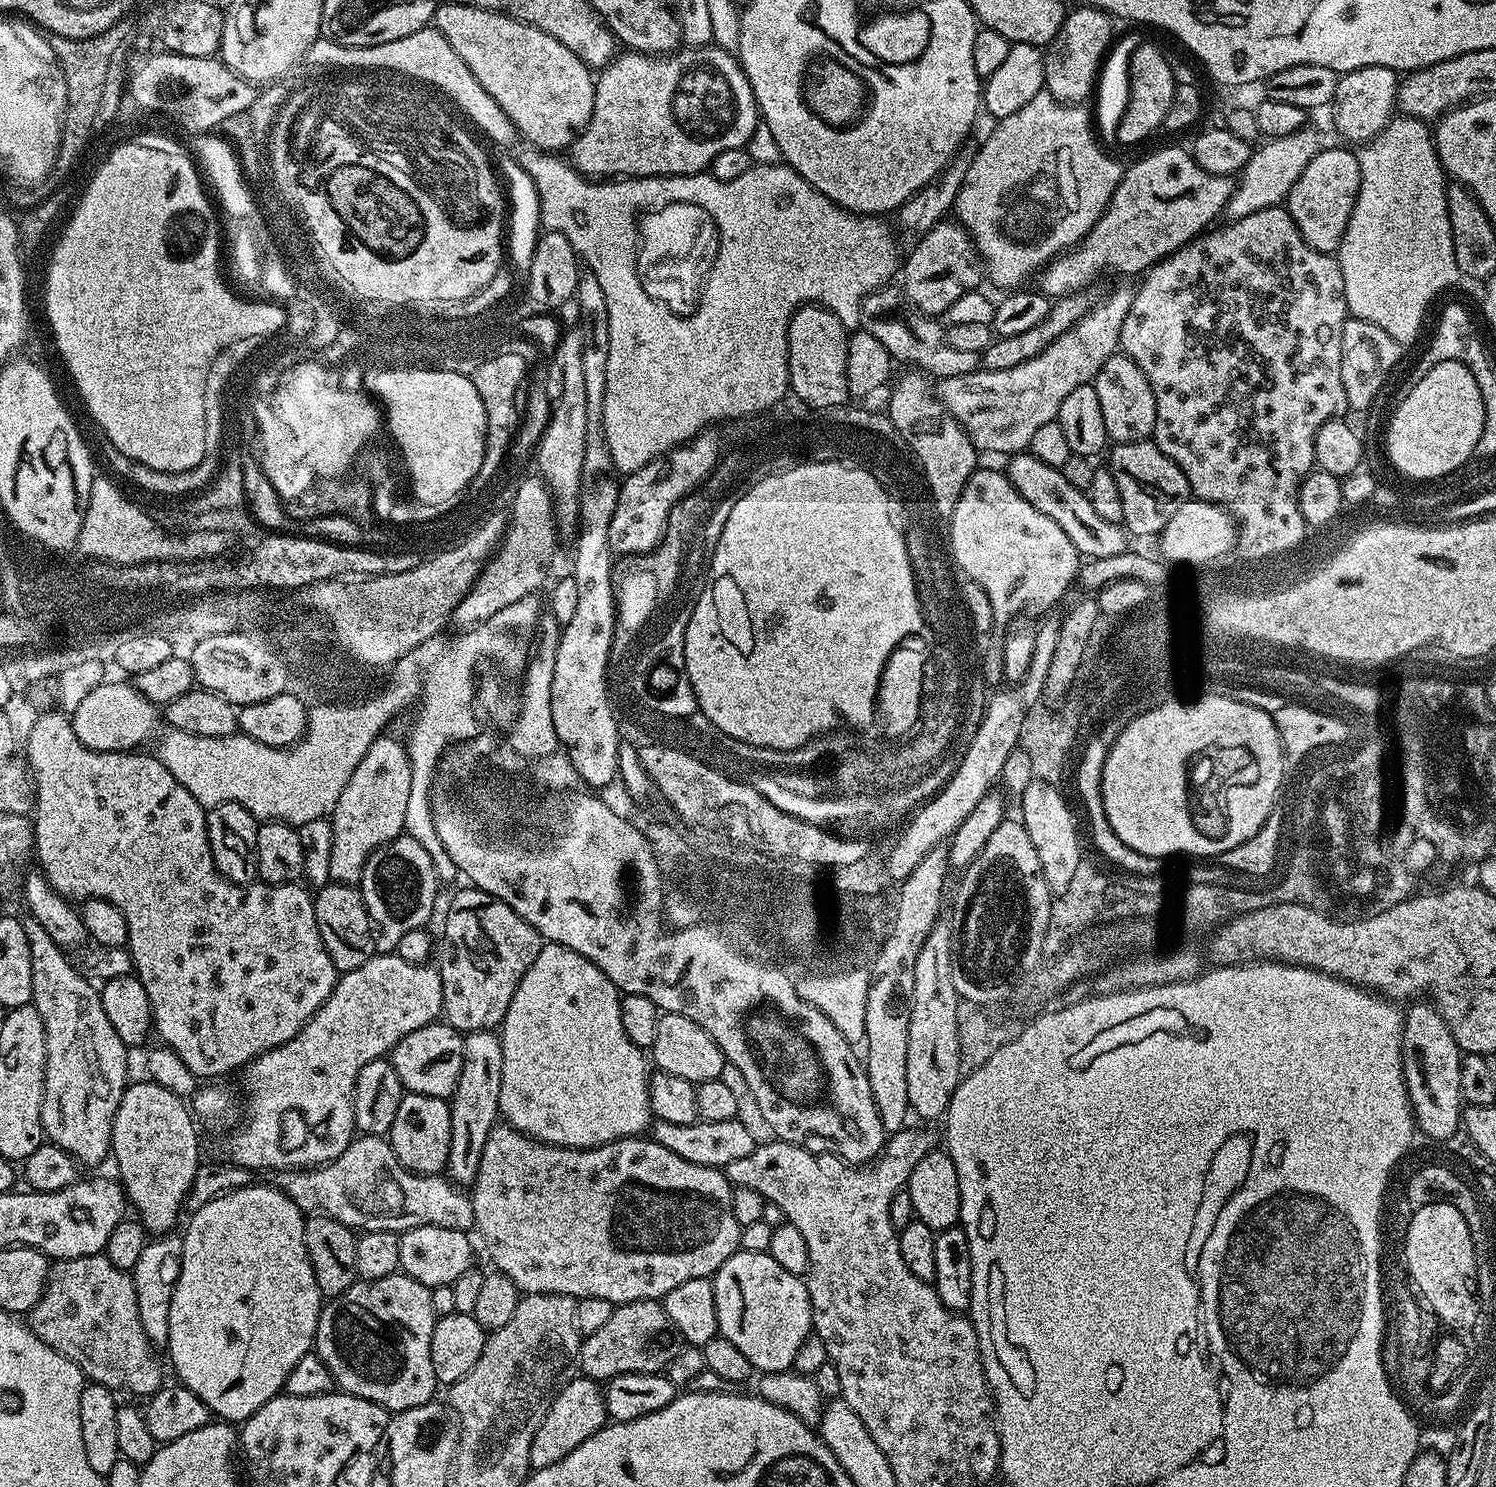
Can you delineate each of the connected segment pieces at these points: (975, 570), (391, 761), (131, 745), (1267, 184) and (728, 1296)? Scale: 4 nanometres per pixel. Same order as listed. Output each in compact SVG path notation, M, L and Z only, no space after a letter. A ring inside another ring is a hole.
M977 467L970 474L966 486L962 486L959 498L961 501L956 511L956 522L952 524L955 540L952 559L963 575L974 578L974 582L986 590L997 626L1010 623L1019 612L1044 612L1054 607L1067 594L1068 587L1077 583L1082 563L1080 551L1074 542L1070 542L1070 538L1066 538L1062 526L1058 526L1054 518L1046 518L1042 510L1034 510L1034 506L1030 506L1030 502L1026 502L1026 498L1014 490L1003 471Z
M381 734L366 750L362 762L350 774L342 798L331 814L334 851L330 854L330 874L337 884L359 885L366 862L375 848L397 840L404 832L406 806L411 786L411 762L403 739Z
M105 682L98 685L78 704L78 708L70 713L70 719L74 734L78 734L78 742L95 752L131 752L143 749L144 743L152 735L157 735L156 727L162 724L157 705L146 699L132 682Z
M1311 126L1299 128L1294 134L1277 136L1261 143L1253 151L1246 162L1244 171L1239 173L1235 181L1232 197L1228 200L1227 215L1232 220L1242 218L1246 214L1254 214L1258 210L1266 210L1283 205L1288 199L1294 182L1298 182L1298 174L1310 166L1310 158L1320 152L1322 141ZM1264 144L1264 145L1263 145ZM1261 146L1261 148L1259 148Z
M739 1250L716 1271L715 1276L711 1277L711 1282L714 1286L714 1306L718 1310L719 1335L725 1336L730 1342L734 1342L734 1346L738 1346L738 1350L742 1350L742 1354L746 1354L746 1358L750 1358L753 1369L759 1370L761 1373L789 1371L794 1362L794 1354L798 1354L798 1346L802 1346L802 1342L813 1331L812 1307L808 1297L807 1283L801 1277L790 1274L790 1270L782 1270L782 1266L778 1266L778 1262L774 1262L774 1258L769 1256L767 1252L742 1252Z

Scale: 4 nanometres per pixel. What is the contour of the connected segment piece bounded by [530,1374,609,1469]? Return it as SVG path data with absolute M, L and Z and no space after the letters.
M583 1374L577 1375L554 1398L550 1410L546 1410L546 1418L542 1418L542 1426L538 1426L538 1434L534 1434L534 1442L530 1446L532 1468L545 1468L554 1466L554 1462L562 1462L570 1450L582 1446L582 1442L603 1428L608 1419L603 1387Z

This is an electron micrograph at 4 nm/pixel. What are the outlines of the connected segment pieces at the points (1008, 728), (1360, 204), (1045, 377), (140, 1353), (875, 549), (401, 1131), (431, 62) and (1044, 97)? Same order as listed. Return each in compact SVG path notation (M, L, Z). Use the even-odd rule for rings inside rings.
M1059 619L1042 621L1040 629L1036 628L1034 633L1034 652L1029 672L1022 678L1020 684L1004 686L1001 692L991 693L984 707L981 724L973 734L964 755L959 757L950 779L911 817L907 823L908 829L897 838L896 845L889 850L888 872L896 882L906 880L915 867L926 858L929 851L939 849L952 833L958 830L958 826L966 822L970 810L978 806L978 802L986 793L993 791L995 784L992 783L999 778L1000 771L1005 771L1010 752L1018 740L1022 720L1026 718L1027 711L1032 706L1041 703L1044 696L1046 674L1050 674L1050 662L1054 662L1054 650L1058 650Z
M1393 115L1388 125L1359 149L1358 166L1358 198L1338 249L1348 310L1353 317L1373 323L1394 341L1409 346L1420 336L1432 299L1460 276L1448 217L1446 173L1436 153L1433 129L1413 116Z
M1116 288L1109 294L1105 300L1100 300L1091 305L1088 313L1079 320L1074 326L1070 326L1070 330L1066 330L1064 334L1059 336L1054 342L1050 342L1050 346L1046 350L1042 350L1042 354L1038 354L1034 358L1030 358L1030 362L1022 362L1022 366L1014 366L1014 370L994 370L993 372L986 372L977 370L975 372L967 372L966 374L958 374L954 378L946 378L939 381L935 385L935 395L939 396L940 401L944 404L944 409L947 410L952 417L954 417L959 424L966 430L966 434L970 438L970 442L981 453L984 452L1008 452L1007 454L1015 454L1023 452L1028 447L1030 438L1034 438L1036 433L1042 426L1046 426L1046 422L1056 419L1058 410L1062 406L1062 401L1066 399L1066 394L1070 394L1070 390L1078 390L1078 386L1083 384L1093 383L1098 374L1098 370L1102 370L1102 366L1106 363L1106 358L1117 355L1120 347L1120 334L1122 332L1122 322L1126 320L1126 314L1130 310L1130 302L1132 301L1133 289L1129 288Z
M101 1254L55 1261L51 1265L42 1298L38 1298L36 1305L26 1313L26 1323L38 1339L46 1342L46 1346L58 1350L58 1354L70 1358L70 1362L79 1366L93 1384L143 1398L155 1395L166 1384L165 1361L162 1356L160 1361L156 1353L159 1352L157 1345L148 1341L146 1330L142 1330L142 1318L138 1318L138 1294L134 1292L131 1275L125 1269L114 1266L108 1256Z
M831 462L824 463L821 468L812 468L804 463L765 475L734 502L730 511L732 520L728 520L728 528L724 528L718 541L716 580L712 580L712 588L708 588L708 592L697 598L685 634L686 674L690 678L690 686L694 686L699 715L730 738L785 754L791 748L803 749L812 732L828 734L843 724L852 728L869 727L873 723L868 717L868 708L872 708L876 672L880 672L880 664L884 664L888 648L892 648L904 632L912 632L912 628L916 628L916 600L912 597L912 580L908 580L908 564L904 564L904 544L900 544L896 528L892 528L884 517L883 495L878 491L881 484L873 479L871 471L848 472L848 466L844 462Z
M405 1091L402 1102L398 1102L398 1114L394 1114L394 1122L390 1126L386 1139L391 1144L394 1154L398 1154L398 1162L402 1162L402 1166L406 1166L411 1172L416 1172L420 1176L441 1175L448 1167L448 1155L450 1154L449 1101L443 1096Z
M429 26L422 30L414 30L414 34L406 34L406 38L398 38L394 42L382 42L378 46L366 46L365 48L348 48L344 44L337 44L335 40L327 38L317 38L310 46L311 57L317 61L338 62L339 64L384 64L391 68L403 68L405 72L413 72L415 76L422 78L428 85L432 85L437 93L449 96L456 100L456 104L493 140L496 144L512 144L518 140L518 133L514 122L486 94L482 82L470 74L470 66L454 54L454 46L446 37L436 29L435 26Z
M1047 90L1039 92L1037 96L1030 98L1030 102L1026 102L1026 106L1022 106L1022 110L999 121L995 125L997 128L985 138L984 145L980 149L978 147L975 149L972 165L966 174L963 186L960 187L960 193L954 205L954 216L956 214L955 219L970 233L972 241L976 243L976 249L984 262L987 279L993 280L998 287L1004 288L1003 290L1012 290L1023 285L1020 283L1030 279L1032 275L1033 279L1048 261L1055 260L1061 252L1067 252L1069 248L1079 244L1085 234L1096 225L1118 186L1122 175L1122 164L1111 160L1103 152L1104 148L1094 135L1093 117L1089 109L1088 112L1086 109L1087 107L1078 104L1058 102ZM1036 140L1056 140L1056 144L1060 144L1060 148L1068 152L1068 160L1072 160L1072 172L1076 172L1076 185L1078 185L1080 196L1076 196L1077 212L1073 213L1071 218L1060 223L1056 231L1052 232L1043 244L1035 245L1033 249L1024 249L1020 242L1008 241L1000 235L1000 232L997 232L997 216L1005 210L1002 206L998 206L998 201L1002 199L1002 194L1008 193L1008 188L1012 188L1012 184L1016 184L1016 180L1024 180L1024 176L1028 176L1028 168L1032 168L1032 160L1036 160Z

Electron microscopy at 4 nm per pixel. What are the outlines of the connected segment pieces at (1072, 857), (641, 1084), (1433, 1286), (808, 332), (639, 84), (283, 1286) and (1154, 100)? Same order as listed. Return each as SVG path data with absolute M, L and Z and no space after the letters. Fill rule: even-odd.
M1031 779L1030 784L1022 794L1020 806L1022 814L1020 820L1024 828L1030 834L1030 840L1034 848L1038 850L1039 862L1042 863L1043 877L1046 878L1047 886L1053 895L1067 895L1066 886L1072 878L1072 874L1081 870L1080 842L1076 830L1074 816L1066 804L1061 789L1044 781Z
M545 943L541 947L538 958L534 958L530 970L526 970L522 982L518 982L518 990L514 990L514 998L506 1010L504 1023L498 1032L502 1042L500 1116L507 1123L538 1140L550 1144L562 1144L570 1148L590 1148L597 1144L609 1144L611 1140L624 1140L628 1136L640 1136L649 1131L654 1120L648 1097L650 1064L642 1049L634 1046L634 1042L630 1042L630 1038L626 1038L626 1030L622 1030L620 998L621 993L610 982L610 978L606 978L606 974L602 974L602 970L598 966L594 966L594 962L590 962L582 954L561 944Z
M1424 1204L1413 1213L1402 1241L1411 1283L1441 1325L1468 1325L1476 1316L1476 1304L1470 1303L1474 1279L1470 1269L1469 1234L1466 1218L1452 1204Z
M813 302L805 304L790 318L788 327L788 383L799 392L804 400L812 401L817 408L833 408L839 404L849 403L848 383L846 382L846 354L848 353L849 329L830 310L821 308Z
M684 46L671 54L624 50L599 73L594 110L587 128L570 145L570 163L589 178L695 176L711 169L714 158L723 151L745 147L757 127L756 99L733 53L717 46ZM679 88L680 120L675 108Z
M253 1182L247 1188L227 1192L225 1196L214 1198L214 1202L206 1202L206 1206L202 1206L187 1218L189 1219L188 1229L183 1229L182 1232L184 1237L182 1270L178 1274L178 1282L174 1286L174 1298L170 1302L170 1338L166 1345L169 1356L167 1359L170 1361L171 1371L172 1368L176 1371L175 1379L196 1394L215 1417L224 1422L243 1422L249 1420L263 1404L270 1402L270 1398L281 1395L286 1378L290 1378L290 1370L294 1370L294 1365L305 1354L313 1351L316 1342L322 1293L314 1278L310 1258L306 1254L304 1241L306 1216L287 1194L280 1191L279 1187L267 1188L264 1184Z
M1149 42L1138 45L1129 60L1129 101L1122 120L1118 122L1116 136L1120 144L1140 144L1147 136L1163 129L1166 110L1170 110L1170 102L1174 102L1177 83L1172 64L1158 45Z

